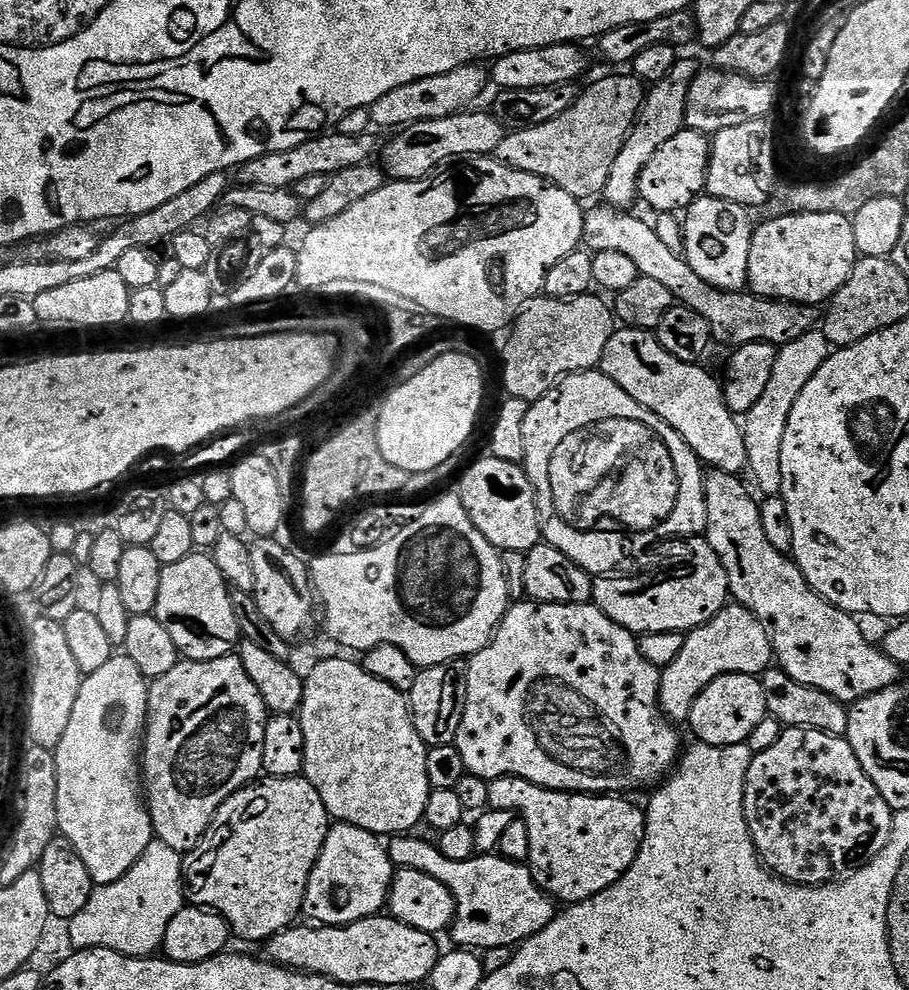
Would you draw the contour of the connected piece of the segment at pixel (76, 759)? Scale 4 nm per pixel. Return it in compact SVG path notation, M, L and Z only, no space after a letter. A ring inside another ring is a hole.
M123 654L113 655L106 666L83 677L78 702L70 713L66 734L54 749L58 770L58 832L82 854L93 885L118 882L138 862L146 846L154 838L152 819L142 795L142 741L148 723L148 689L142 670Z

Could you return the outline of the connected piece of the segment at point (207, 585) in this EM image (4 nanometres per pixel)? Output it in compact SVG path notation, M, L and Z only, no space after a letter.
M193 551L182 562L162 567L162 582L158 582L158 602L155 616L174 638L181 657L186 660L213 660L231 656L237 651L242 637L234 606L230 606L230 586L222 578L222 570L211 555Z

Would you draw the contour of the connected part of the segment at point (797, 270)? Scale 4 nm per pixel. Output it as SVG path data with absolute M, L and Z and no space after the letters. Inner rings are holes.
M794 214L768 218L752 233L747 287L761 300L824 306L850 278L858 253L854 226L842 214Z

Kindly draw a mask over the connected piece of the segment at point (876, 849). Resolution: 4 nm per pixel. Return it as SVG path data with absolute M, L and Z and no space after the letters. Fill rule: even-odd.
M784 728L769 748L757 751L744 779L744 817L765 868L792 884L831 884L861 871L888 847L892 807L878 794L858 762L850 742L813 728Z

